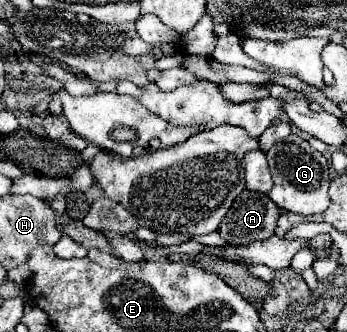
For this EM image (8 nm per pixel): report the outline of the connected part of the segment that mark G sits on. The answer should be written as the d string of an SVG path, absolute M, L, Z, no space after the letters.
M297 134L287 136L285 140L275 142L275 146L267 152L269 170L273 176L273 188L269 192L269 198L285 212L295 212L303 216L311 216L317 212L323 212L329 206L329 162L327 158L313 150L309 142Z

